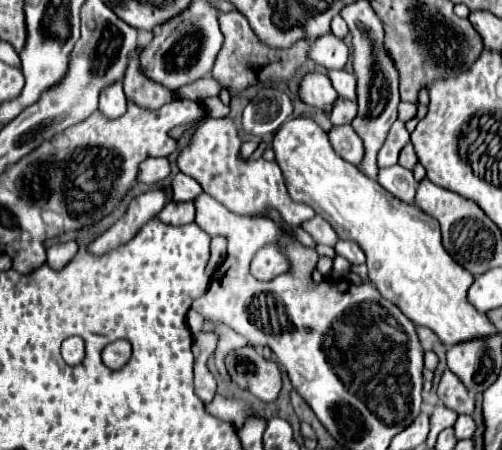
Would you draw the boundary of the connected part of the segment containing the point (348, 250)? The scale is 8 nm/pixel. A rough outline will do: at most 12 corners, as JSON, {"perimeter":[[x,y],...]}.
{"perimeter":[[338,241],[336,253],[352,265],[366,263],[364,251],[352,241]]}

